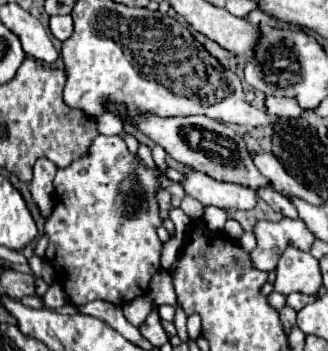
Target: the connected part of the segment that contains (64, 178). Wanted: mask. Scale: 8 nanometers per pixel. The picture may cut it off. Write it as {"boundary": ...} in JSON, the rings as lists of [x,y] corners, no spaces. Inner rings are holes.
{"boundary":[[[97,135],[87,151],[87,155],[75,159],[75,163],[57,169],[55,175],[55,207],[45,223],[45,233],[49,235],[47,261],[55,269],[55,279],[65,289],[67,297],[75,305],[89,301],[109,301],[115,305],[125,305],[139,295],[149,291],[151,277],[161,269],[161,241],[157,237],[157,227],[161,225],[159,207],[155,201],[155,191],[159,181],[143,161],[129,153],[123,137]]]}

